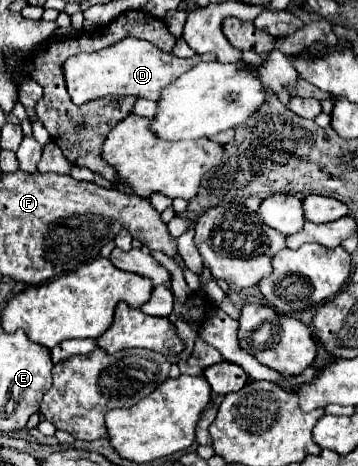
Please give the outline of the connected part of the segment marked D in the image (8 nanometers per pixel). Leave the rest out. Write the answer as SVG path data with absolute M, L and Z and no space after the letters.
M127 36L121 42L115 42L103 50L89 54L75 54L67 58L67 62L63 64L63 72L69 96L77 106L109 94L159 100L159 90L163 90L163 86L169 86L183 72L191 70L195 64L203 60L215 60L215 54L201 54L201 56L195 54L191 58L177 58L175 54L163 52L147 40Z

